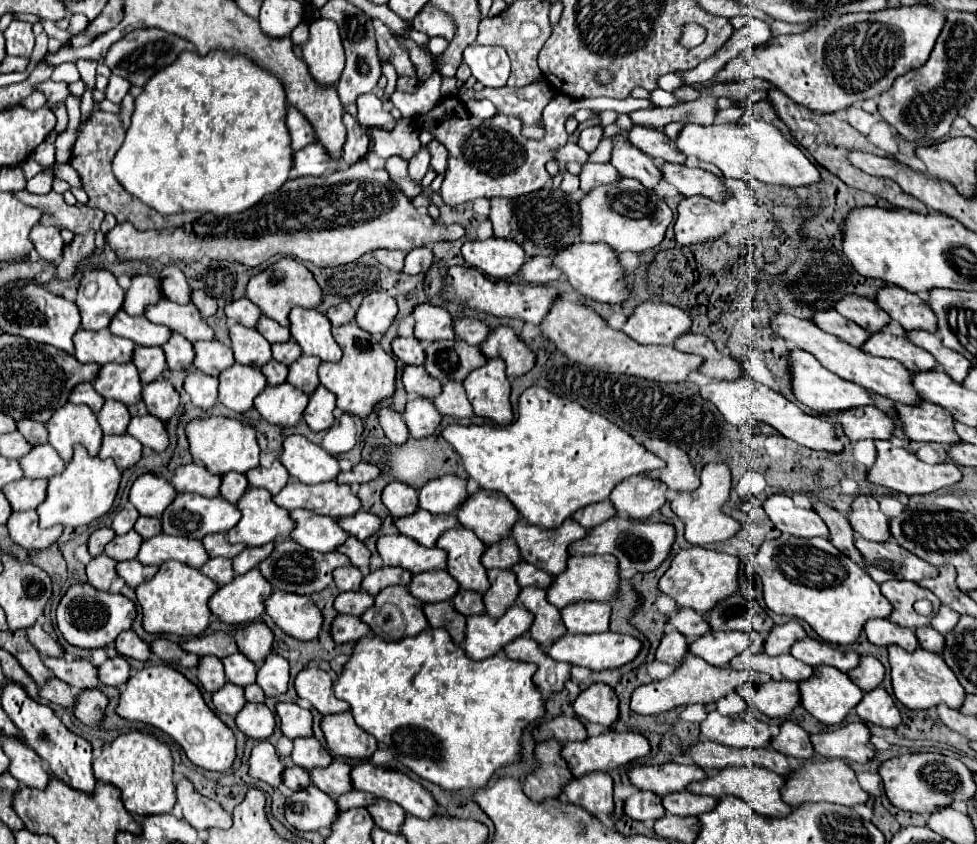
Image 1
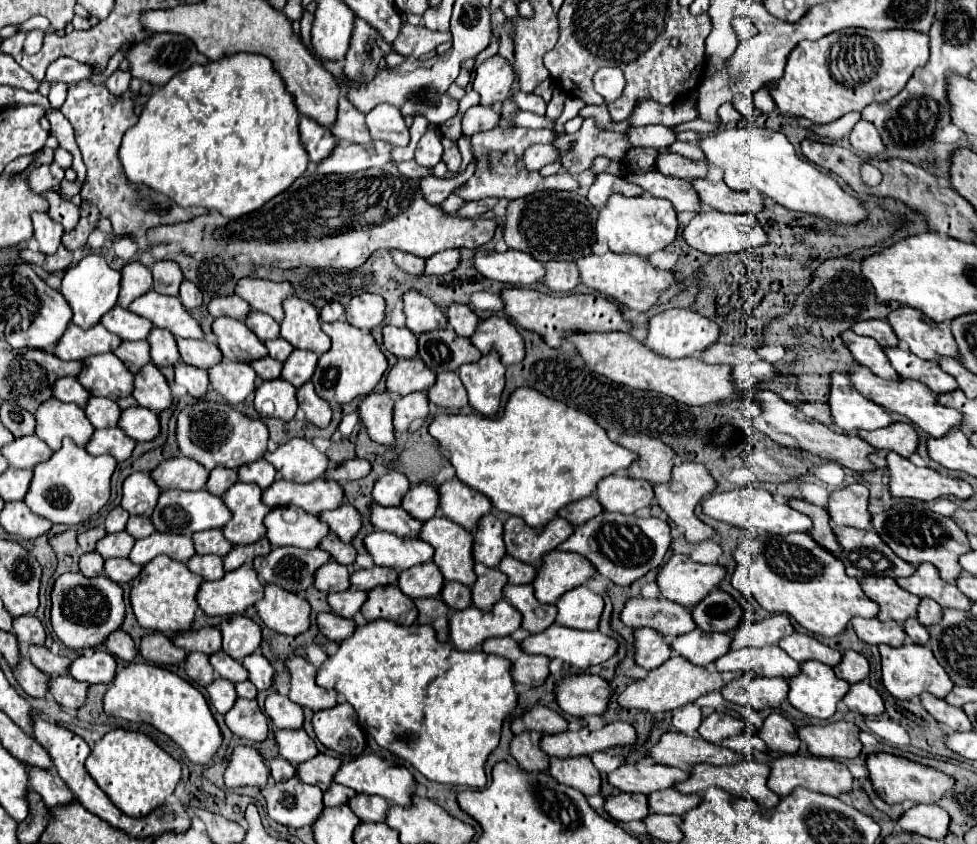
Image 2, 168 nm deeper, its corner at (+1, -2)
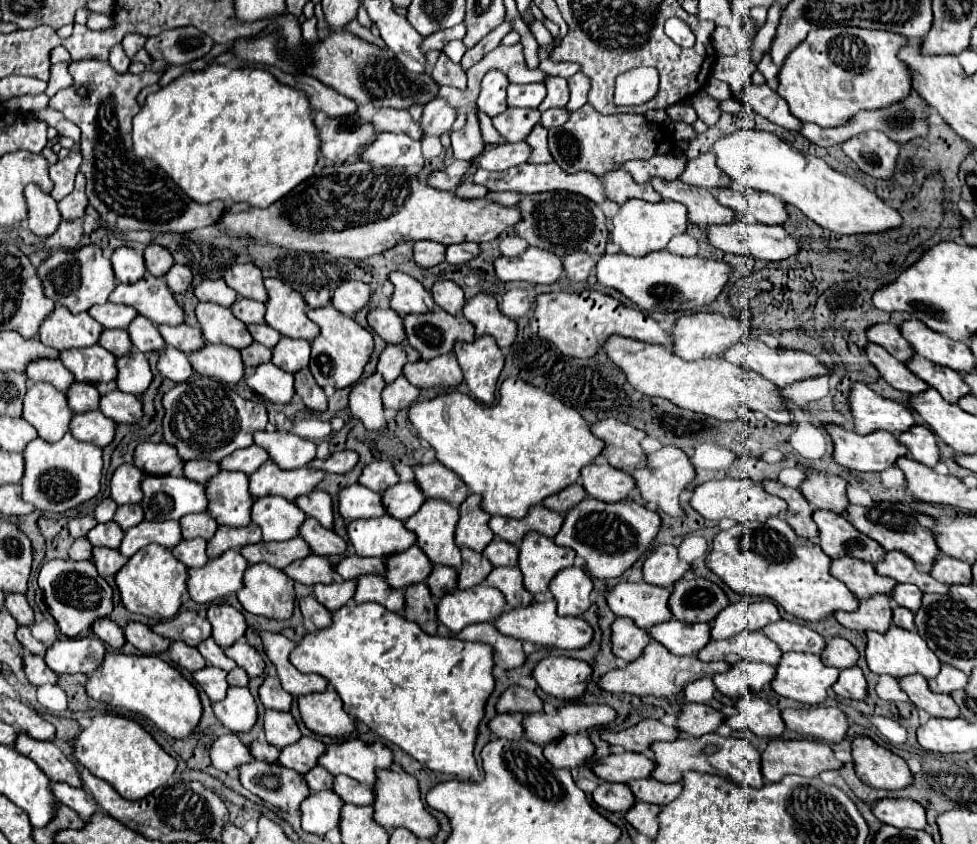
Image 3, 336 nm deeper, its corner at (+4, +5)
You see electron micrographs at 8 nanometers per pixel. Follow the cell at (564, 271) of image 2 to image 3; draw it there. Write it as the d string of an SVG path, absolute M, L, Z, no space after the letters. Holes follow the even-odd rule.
M573 252L573 254L565 256L563 264L565 264L567 278L571 282L581 282L581 280L587 280L587 276L591 274L591 270L597 264L597 258L591 254L585 254L585 252Z

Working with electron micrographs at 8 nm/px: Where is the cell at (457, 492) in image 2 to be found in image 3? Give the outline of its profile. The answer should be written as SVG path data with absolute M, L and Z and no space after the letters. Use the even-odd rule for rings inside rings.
M439 462L417 464L413 466L413 474L415 484L419 484L419 490L423 490L427 498L441 498L453 506L459 506L469 494L463 480Z

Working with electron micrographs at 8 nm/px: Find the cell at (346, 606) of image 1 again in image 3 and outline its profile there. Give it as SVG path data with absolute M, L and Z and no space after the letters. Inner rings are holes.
M345 580L345 582L333 582L333 584L315 584L313 594L317 602L329 608L329 612L339 610L341 606L347 604L347 600L353 598L355 594L355 580Z

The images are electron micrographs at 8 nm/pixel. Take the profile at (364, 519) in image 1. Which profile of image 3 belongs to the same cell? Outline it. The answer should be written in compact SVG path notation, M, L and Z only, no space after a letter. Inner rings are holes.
M315 490L307 496L299 496L295 504L311 518L319 520L325 528L333 528L333 502L325 490Z

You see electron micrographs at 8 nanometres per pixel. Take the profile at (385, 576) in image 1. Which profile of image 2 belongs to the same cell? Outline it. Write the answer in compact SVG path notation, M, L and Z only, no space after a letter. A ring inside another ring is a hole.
M390 567L360 569L360 571L352 573L350 581L352 581L352 587L362 589L362 591L370 591L378 585L394 585L398 581L398 571L390 569Z

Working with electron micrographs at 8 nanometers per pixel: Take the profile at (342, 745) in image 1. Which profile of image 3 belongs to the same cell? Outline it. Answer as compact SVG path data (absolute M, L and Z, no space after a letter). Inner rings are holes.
M333 688L299 698L299 712L303 724L315 734L343 738L355 732L355 720L343 710L343 702Z

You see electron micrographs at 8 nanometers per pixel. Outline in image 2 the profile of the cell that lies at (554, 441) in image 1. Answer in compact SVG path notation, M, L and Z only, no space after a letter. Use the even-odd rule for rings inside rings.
M532 387L516 389L502 417L438 415L428 431L448 447L462 483L486 495L498 511L522 517L530 527L544 527L562 507L590 497L598 481L638 459L630 449L612 443L590 415L550 401Z

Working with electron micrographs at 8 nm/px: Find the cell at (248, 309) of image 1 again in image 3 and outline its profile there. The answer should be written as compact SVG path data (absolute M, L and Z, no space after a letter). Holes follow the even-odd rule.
M203 280L193 288L199 302L215 302L219 306L231 306L237 300L235 290L231 290L223 280Z

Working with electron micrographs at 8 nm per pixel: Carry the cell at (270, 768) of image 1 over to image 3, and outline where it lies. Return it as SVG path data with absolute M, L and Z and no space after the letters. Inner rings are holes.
M235 734L219 736L209 746L209 756L211 756L211 764L221 772L235 770L237 766L253 760L253 756L249 754L249 748L245 744L241 744L241 740Z

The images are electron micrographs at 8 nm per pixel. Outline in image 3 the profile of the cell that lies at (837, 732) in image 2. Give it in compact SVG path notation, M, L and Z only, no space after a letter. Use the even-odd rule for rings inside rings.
M785 708L781 718L789 730L823 742L841 742L847 732L847 716L839 708Z

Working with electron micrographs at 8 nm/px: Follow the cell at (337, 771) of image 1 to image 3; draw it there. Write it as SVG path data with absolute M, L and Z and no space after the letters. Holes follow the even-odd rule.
M301 736L295 744L289 744L287 748L281 748L279 764L295 770L299 774L307 774L313 766L317 766L317 760L323 752L325 752L323 742L319 742L315 738Z

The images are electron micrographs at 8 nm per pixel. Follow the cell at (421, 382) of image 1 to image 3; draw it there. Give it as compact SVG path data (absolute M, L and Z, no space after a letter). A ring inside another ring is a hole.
M407 342L391 344L391 346L387 344L385 350L379 354L377 370L383 374L385 382L393 382L403 374L403 366L415 360L419 360L419 352L415 352L415 348L409 348Z

